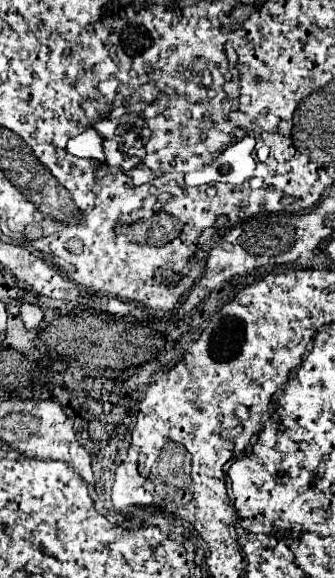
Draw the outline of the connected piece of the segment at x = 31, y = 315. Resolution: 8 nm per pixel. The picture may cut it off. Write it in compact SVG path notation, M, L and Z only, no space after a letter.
M34 304L34 308L26 308L26 316L24 316L22 320L24 320L24 326L26 326L26 328L36 328L42 318L44 318L42 310Z

